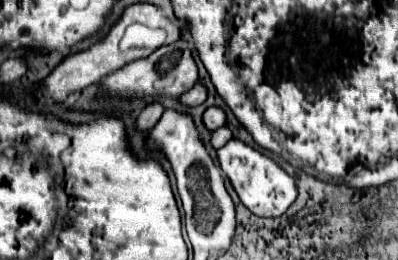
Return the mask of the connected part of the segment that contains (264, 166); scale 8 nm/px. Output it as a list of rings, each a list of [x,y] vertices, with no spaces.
[[[230,139],[222,149],[216,151],[218,163],[226,177],[230,179],[234,191],[238,193],[240,201],[256,215],[256,217],[280,217],[296,199],[296,181],[286,175],[270,157],[262,151],[244,145],[238,139]]]

